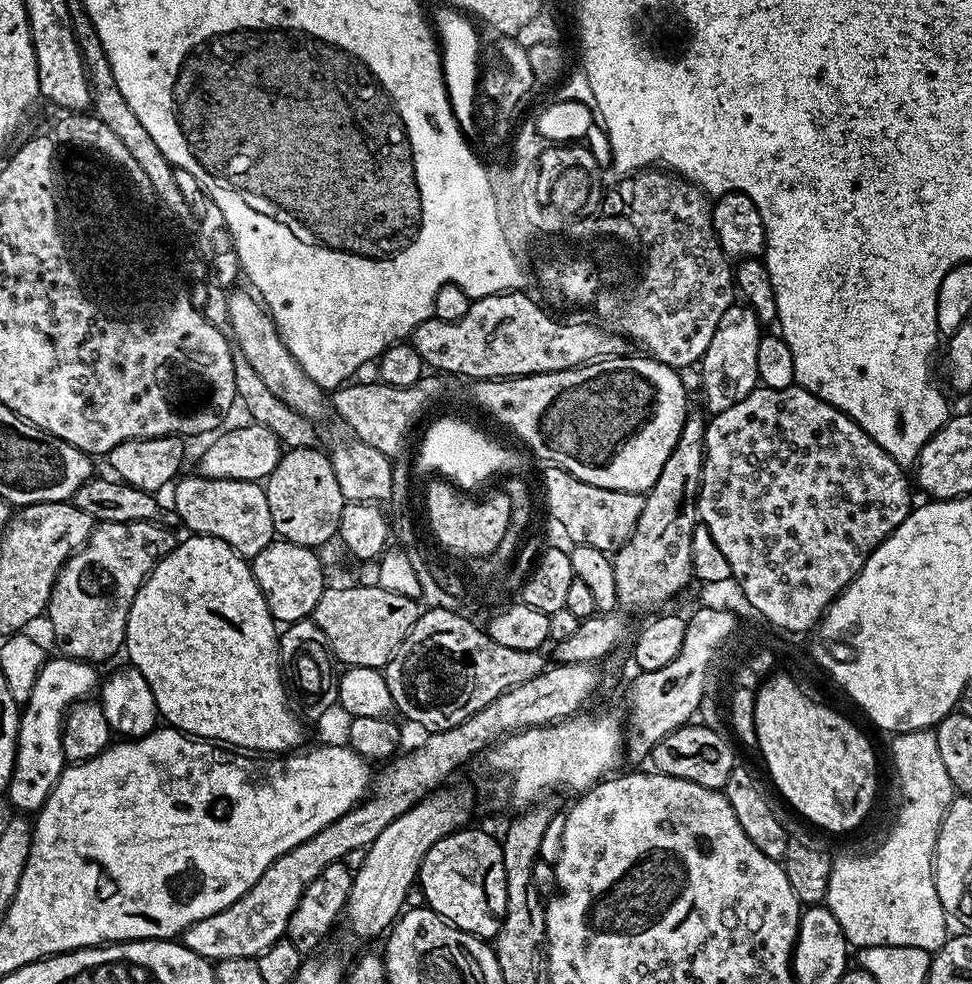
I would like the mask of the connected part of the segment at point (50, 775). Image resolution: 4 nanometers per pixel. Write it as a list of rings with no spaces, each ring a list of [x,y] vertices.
[[[56,654],[44,661],[33,692],[23,705],[16,739],[16,757],[14,758],[14,774],[10,778],[10,786],[6,799],[13,804],[20,814],[35,814],[46,802],[46,798],[54,790],[61,772],[66,767],[64,751],[60,736],[64,733],[64,717],[73,704],[89,699],[98,688],[98,679],[91,663],[86,660],[74,660],[71,656]]]

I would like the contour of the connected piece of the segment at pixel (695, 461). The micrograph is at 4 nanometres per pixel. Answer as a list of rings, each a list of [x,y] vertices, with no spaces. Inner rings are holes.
[[[693,411],[685,419],[684,428],[680,431],[680,441],[674,446],[666,466],[662,466],[662,474],[644,496],[644,509],[638,518],[634,534],[611,557],[614,586],[617,587],[617,605],[625,613],[648,612],[651,608],[666,603],[671,596],[678,595],[688,583],[693,583],[692,531],[698,527],[696,498],[700,491],[700,479],[704,469],[704,430],[706,427],[705,413],[695,412]]]

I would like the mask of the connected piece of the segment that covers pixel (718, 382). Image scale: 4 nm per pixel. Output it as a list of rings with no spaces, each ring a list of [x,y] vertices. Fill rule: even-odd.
[[[733,306],[726,310],[702,361],[704,373],[700,380],[704,383],[704,400],[708,403],[709,413],[715,414],[734,406],[734,402],[742,402],[742,398],[758,387],[758,342],[761,335],[760,319],[747,307]]]

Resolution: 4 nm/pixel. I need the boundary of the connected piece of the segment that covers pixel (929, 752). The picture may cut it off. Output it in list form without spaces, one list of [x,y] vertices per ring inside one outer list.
[[[935,731],[893,735],[892,760],[900,779],[900,809],[888,837],[869,856],[833,859],[826,906],[838,918],[844,939],[853,949],[914,946],[935,954],[948,940],[949,917],[934,886],[938,830],[954,799],[950,774],[942,763]]]

